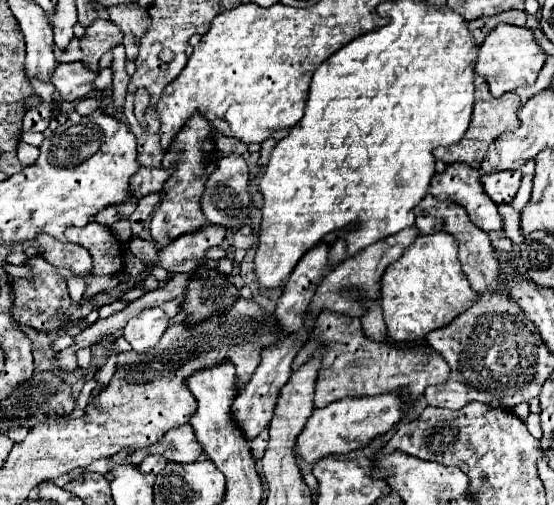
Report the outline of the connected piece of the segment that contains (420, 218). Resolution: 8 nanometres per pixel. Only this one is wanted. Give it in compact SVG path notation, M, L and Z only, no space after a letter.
M427 193L427 197L423 201L419 201L419 205L415 209L415 225L421 235L429 235L429 233L437 233L437 231L447 231L449 235L453 235L459 243L459 261L461 261L463 271L465 271L469 283L473 285L473 289L479 293L483 293L487 289L497 289L499 261L495 257L495 249L489 241L489 235L483 233L481 229L477 229L469 221L469 215L465 213L465 209L461 209L461 205L453 205L451 201L441 201L441 199L433 197L431 193Z

